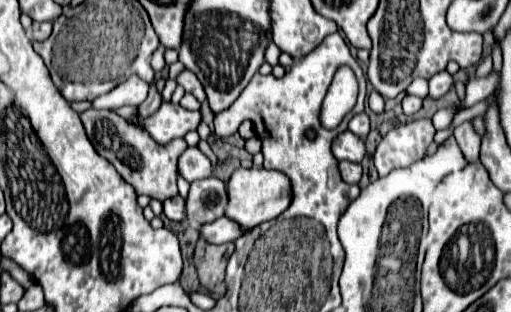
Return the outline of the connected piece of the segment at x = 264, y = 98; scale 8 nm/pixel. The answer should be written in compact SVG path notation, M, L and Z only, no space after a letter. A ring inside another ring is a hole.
M335 32L335 34L327 36L311 54L301 58L299 64L295 64L293 70L287 72L283 78L275 78L273 74L269 74L269 76L255 74L251 78L251 82L247 84L247 88L243 90L243 94L233 102L233 108L231 108L231 114L235 114L235 118L231 116L233 124L239 124L241 116L247 116L251 122L255 122L255 132L259 134L262 142L264 168L279 170L279 172L287 174L287 178L291 180L293 200L281 218L289 220L289 218L305 216L305 218L313 218L325 226L325 236L331 244L331 254L333 254L333 262L335 262L333 282L341 274L343 256L345 256L343 246L337 238L337 222L339 222L341 214L347 210L347 206L359 196L361 190L359 190L359 186L349 186L341 180L341 176L337 172L337 160L331 158L331 142L337 134L347 130L347 124L355 114L363 112L365 86L367 86L367 78L365 78L359 62L351 56L349 46L341 38L341 34ZM341 64L347 64L355 72L355 76L359 80L359 98L357 98L357 106L341 120L341 124L333 130L327 130L321 126L321 120L319 120L321 102L327 94L327 88L333 80L335 70ZM307 130L311 130L315 134L315 138L309 138Z

